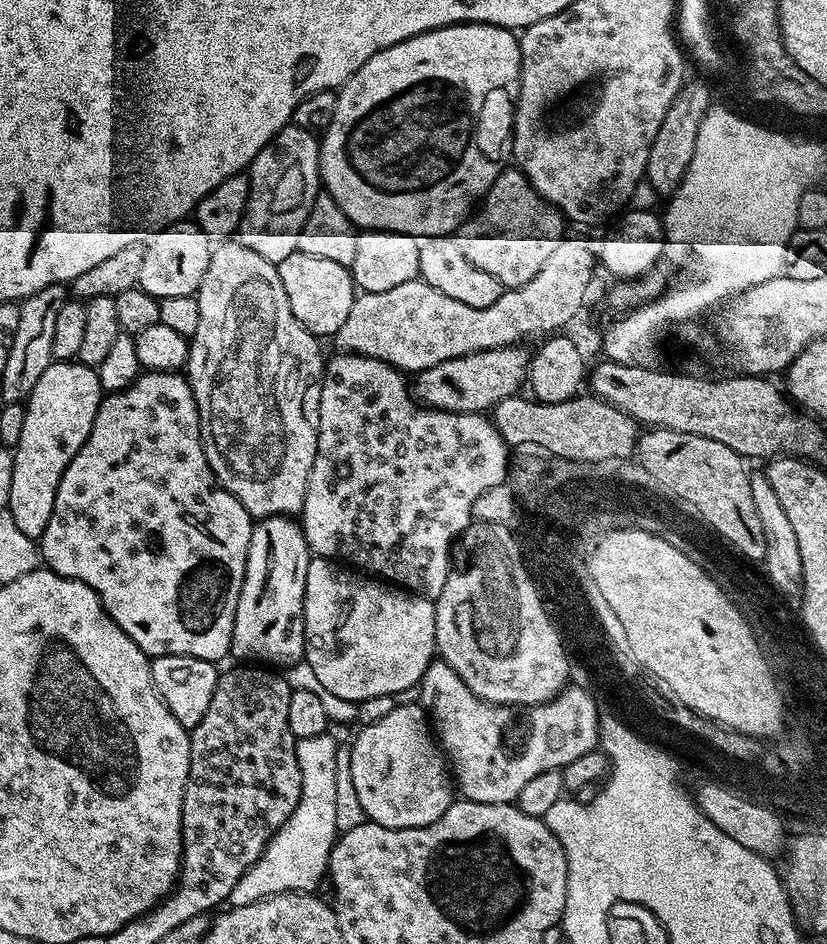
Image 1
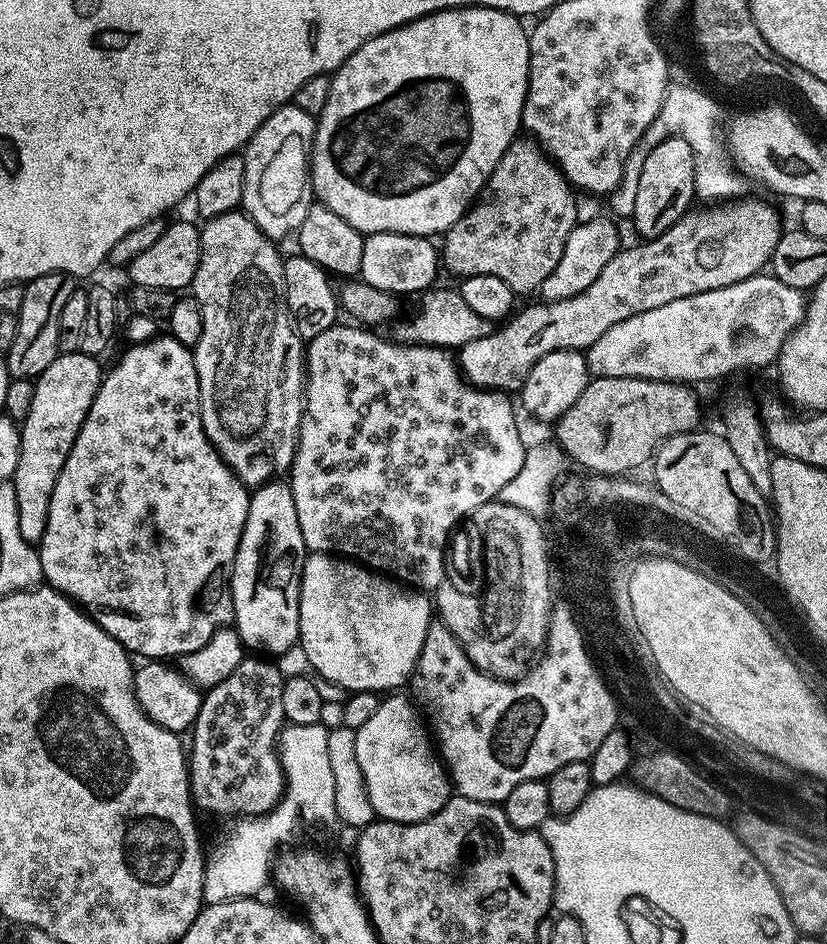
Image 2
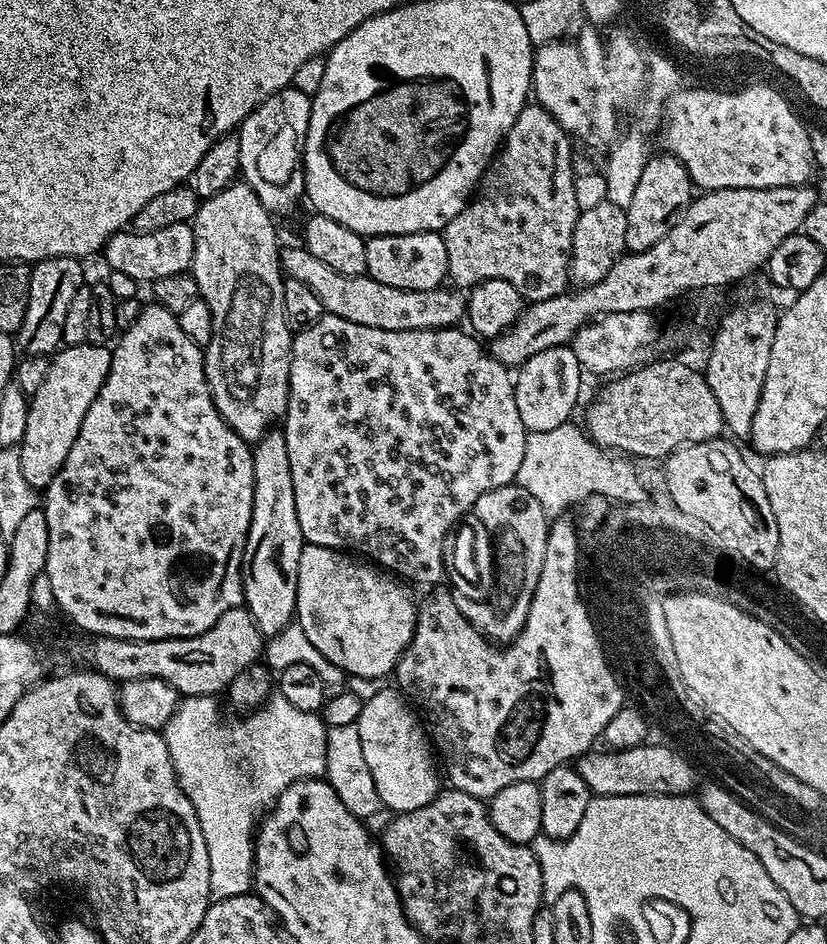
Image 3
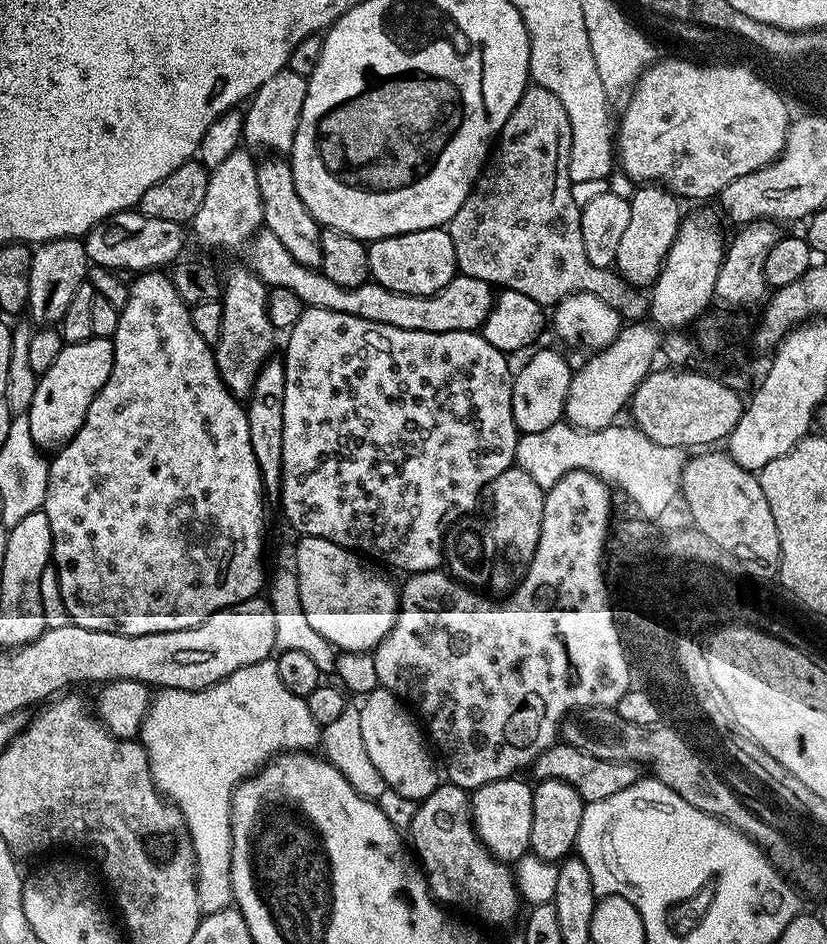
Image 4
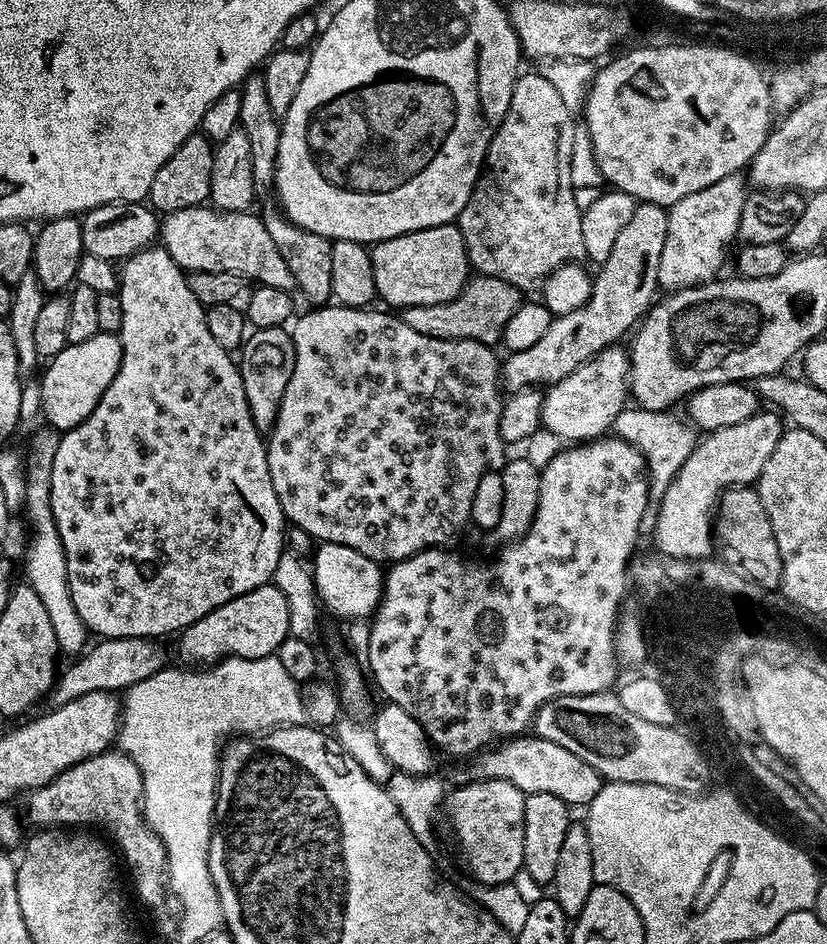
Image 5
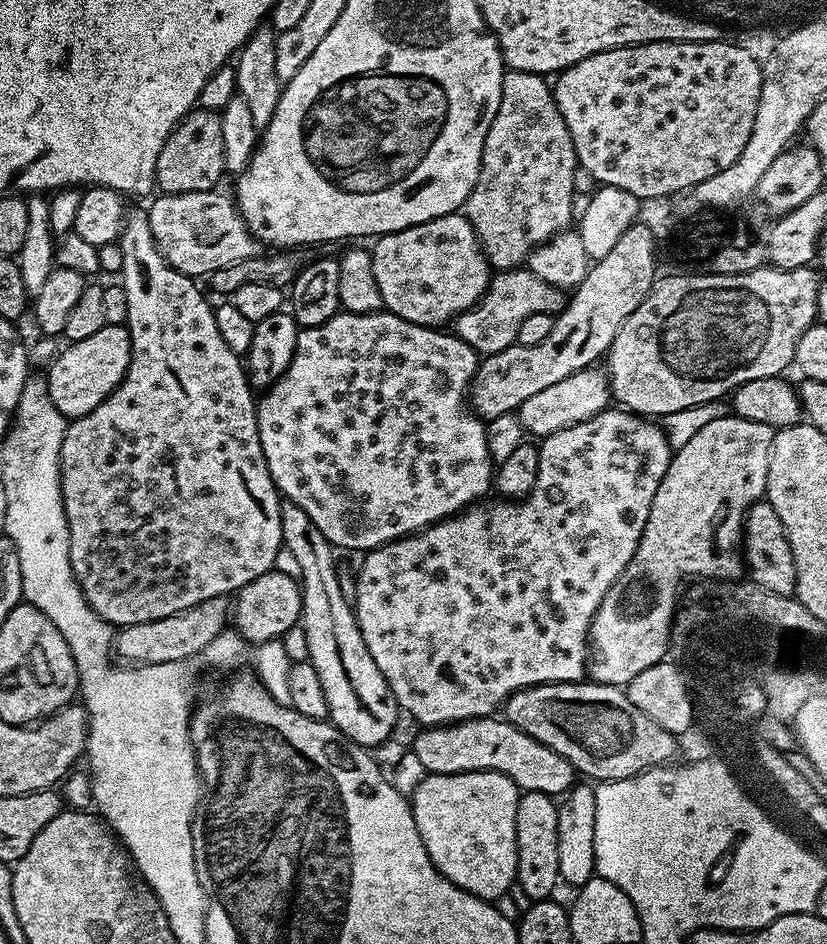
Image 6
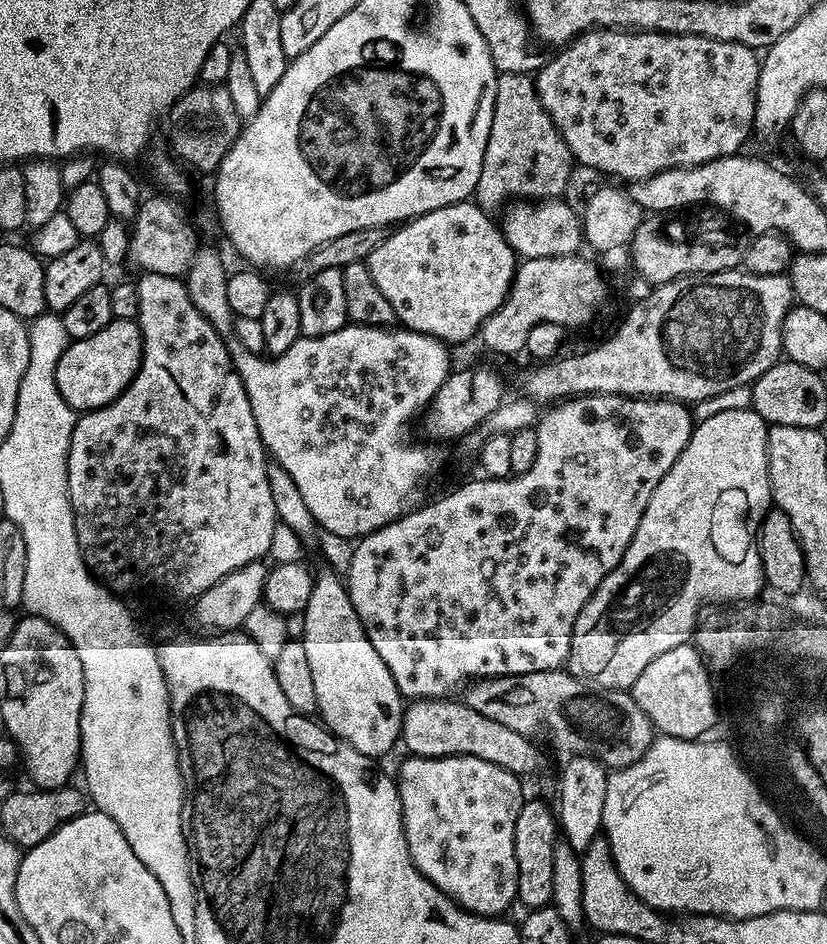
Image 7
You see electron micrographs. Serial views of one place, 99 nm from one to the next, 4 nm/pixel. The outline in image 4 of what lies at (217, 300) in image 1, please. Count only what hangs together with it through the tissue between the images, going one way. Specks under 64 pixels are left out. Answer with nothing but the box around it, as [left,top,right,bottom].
[190,147,278,398]

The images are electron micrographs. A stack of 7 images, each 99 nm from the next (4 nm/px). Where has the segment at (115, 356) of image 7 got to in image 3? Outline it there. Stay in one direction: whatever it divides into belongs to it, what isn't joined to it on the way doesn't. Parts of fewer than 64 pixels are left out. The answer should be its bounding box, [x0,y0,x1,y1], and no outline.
[18,343,111,489]

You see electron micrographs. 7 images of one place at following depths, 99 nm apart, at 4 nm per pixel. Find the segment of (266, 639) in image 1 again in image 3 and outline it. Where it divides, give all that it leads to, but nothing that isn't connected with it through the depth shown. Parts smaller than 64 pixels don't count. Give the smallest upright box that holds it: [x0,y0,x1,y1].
[244,430,306,637]

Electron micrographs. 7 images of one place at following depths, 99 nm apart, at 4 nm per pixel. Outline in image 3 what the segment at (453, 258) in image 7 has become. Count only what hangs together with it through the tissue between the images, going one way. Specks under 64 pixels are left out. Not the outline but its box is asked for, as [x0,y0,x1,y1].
[365,232,448,290]

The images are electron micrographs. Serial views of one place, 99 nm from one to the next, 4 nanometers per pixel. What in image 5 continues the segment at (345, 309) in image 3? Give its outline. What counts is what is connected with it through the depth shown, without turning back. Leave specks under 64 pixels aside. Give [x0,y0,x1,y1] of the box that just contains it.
[158,204,521,346]

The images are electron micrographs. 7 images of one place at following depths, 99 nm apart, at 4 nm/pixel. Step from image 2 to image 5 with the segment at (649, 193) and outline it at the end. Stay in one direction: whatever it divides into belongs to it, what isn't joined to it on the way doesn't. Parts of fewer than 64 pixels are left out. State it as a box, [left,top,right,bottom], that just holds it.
[500,203,668,393]

